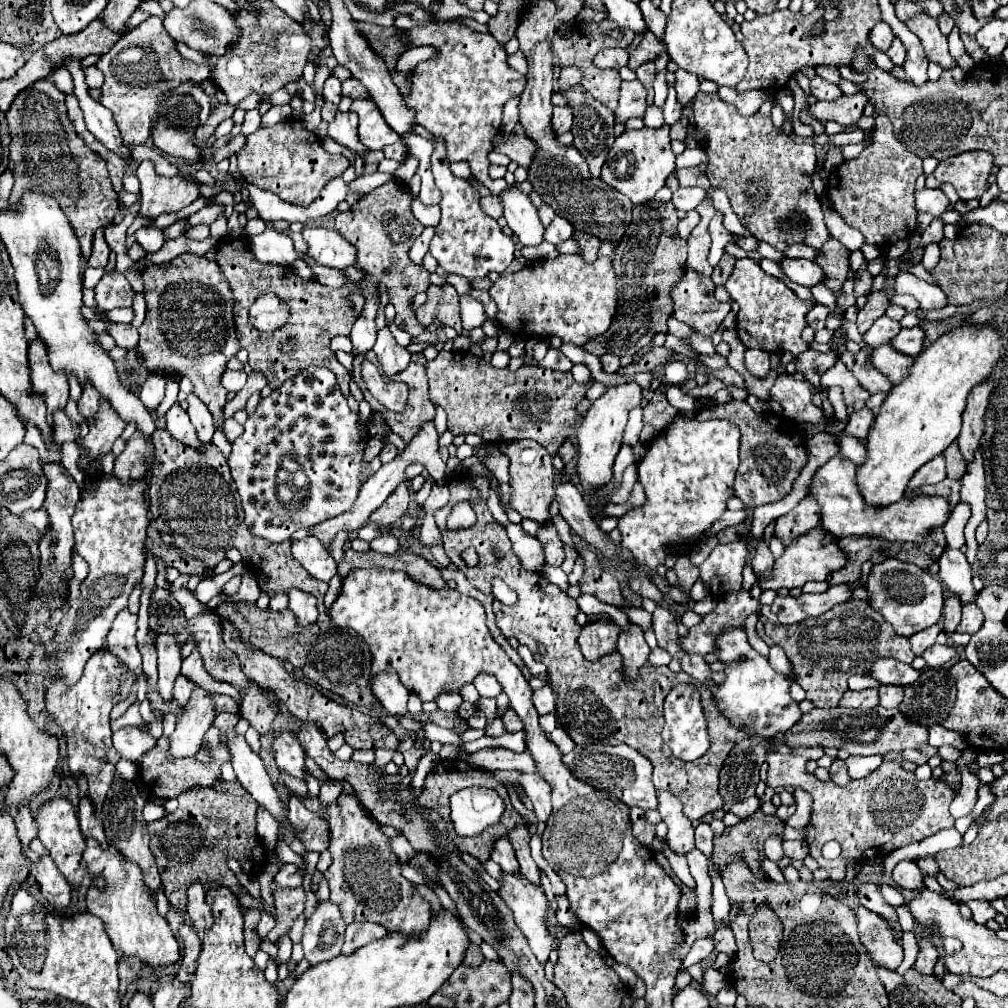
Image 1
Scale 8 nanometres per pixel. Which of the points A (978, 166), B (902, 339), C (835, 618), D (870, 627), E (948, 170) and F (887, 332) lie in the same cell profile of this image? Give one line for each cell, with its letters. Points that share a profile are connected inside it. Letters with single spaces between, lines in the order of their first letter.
A E
B
C D
F

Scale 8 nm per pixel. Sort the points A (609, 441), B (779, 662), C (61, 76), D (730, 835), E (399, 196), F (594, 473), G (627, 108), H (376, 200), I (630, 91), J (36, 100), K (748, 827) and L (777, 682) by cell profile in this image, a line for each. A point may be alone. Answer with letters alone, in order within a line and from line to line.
A F
B
C
D K
E H
G I
J
L

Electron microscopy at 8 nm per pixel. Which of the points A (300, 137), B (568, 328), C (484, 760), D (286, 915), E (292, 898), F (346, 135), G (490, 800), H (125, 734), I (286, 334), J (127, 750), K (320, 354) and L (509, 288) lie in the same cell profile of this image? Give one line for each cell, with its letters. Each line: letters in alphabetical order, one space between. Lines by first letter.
A
B L
C
D E
F
G
H J
I K

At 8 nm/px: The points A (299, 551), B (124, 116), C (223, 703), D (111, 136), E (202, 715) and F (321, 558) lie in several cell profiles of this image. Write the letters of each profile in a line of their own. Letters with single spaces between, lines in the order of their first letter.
A F
B
C
D
E

